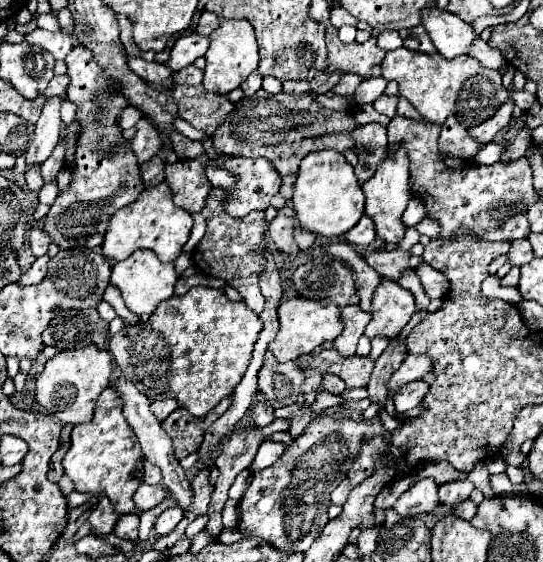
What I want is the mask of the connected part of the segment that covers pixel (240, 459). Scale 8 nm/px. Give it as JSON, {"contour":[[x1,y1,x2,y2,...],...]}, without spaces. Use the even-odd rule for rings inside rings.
{"contour":[[253,430,253,432,243,432,237,434,232,438,229,438,223,448,221,448,221,454,217,456,215,464,219,468,219,478,215,482,215,490,213,490,213,496,211,496,211,502,209,502,209,524,207,524,207,534,211,536,211,542,217,540,217,536,221,534,223,530,223,524,221,524,221,512,223,512,223,506,227,502,227,492,229,492,229,486,233,484,235,476,249,468,253,464,253,458,259,450,259,446,263,444,265,436,261,434,261,430]]}

